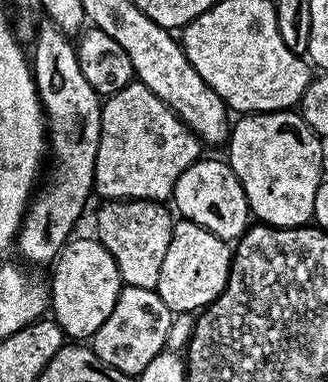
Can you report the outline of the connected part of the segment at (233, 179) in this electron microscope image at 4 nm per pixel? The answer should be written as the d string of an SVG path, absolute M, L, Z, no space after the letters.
M198 159L194 165L187 167L187 171L183 171L183 175L179 175L173 188L172 208L178 214L181 212L180 216L184 220L211 231L217 237L222 237L226 243L236 242L251 225L247 195L228 160L205 160Z

